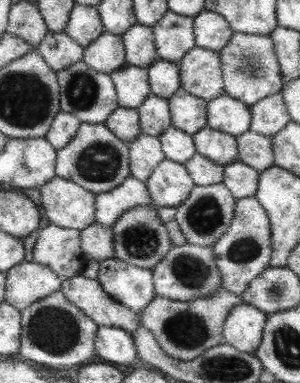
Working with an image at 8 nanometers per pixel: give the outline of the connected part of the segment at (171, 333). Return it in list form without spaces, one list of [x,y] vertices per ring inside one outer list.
[[[221,287],[221,290],[211,298],[200,298],[196,301],[174,301],[157,295],[140,314],[142,325],[155,335],[169,358],[177,361],[193,361],[203,353],[207,353],[209,348],[226,343],[224,327],[229,319],[229,313],[237,305],[243,304],[245,304],[243,295]]]

